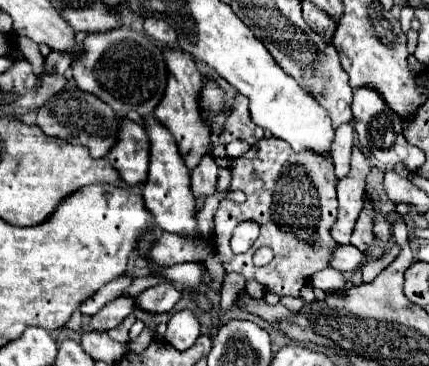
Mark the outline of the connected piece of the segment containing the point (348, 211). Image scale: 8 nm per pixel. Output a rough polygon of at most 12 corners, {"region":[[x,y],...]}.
{"region":[[352,149],[350,173],[336,185],[332,237],[346,245],[364,205],[370,163]]}

